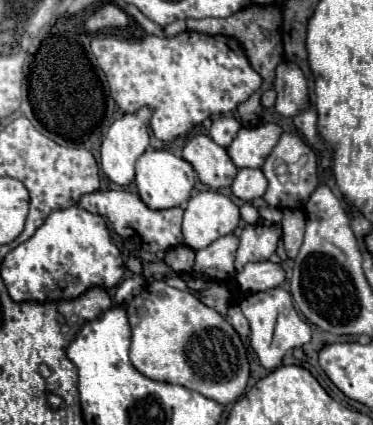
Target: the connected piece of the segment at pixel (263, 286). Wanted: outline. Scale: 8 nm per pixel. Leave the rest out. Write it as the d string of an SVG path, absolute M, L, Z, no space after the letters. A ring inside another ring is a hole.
M263 261L263 263L247 263L235 275L233 285L237 285L241 293L259 293L259 291L279 287L283 279L285 279L285 271L281 265Z

